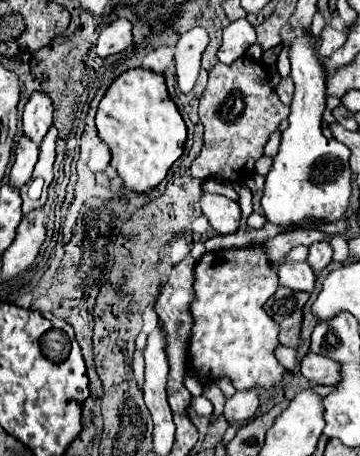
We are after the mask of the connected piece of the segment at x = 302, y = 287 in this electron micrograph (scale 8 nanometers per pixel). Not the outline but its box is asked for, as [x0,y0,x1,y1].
[277,261,315,291]

